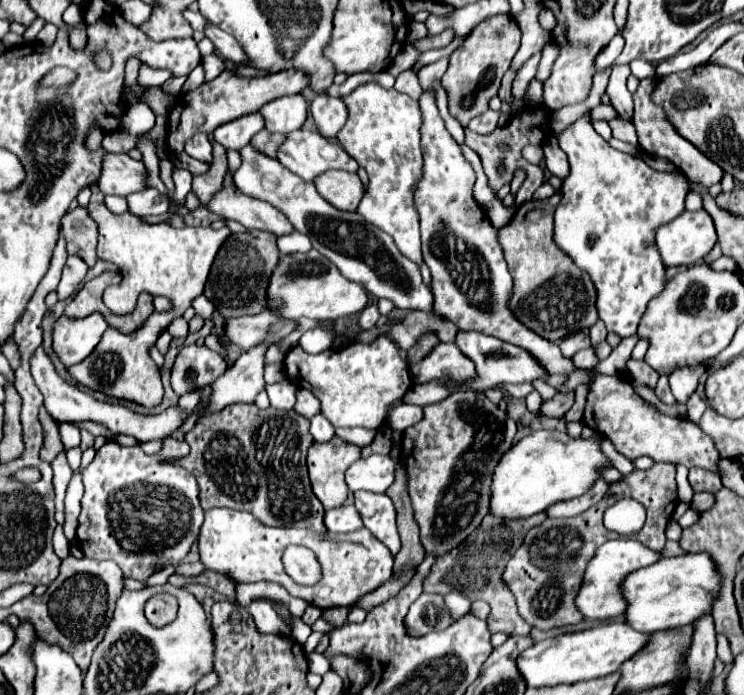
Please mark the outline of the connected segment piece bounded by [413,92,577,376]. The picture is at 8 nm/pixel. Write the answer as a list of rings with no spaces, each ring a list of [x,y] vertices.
[[[423,92],[419,106],[423,112],[423,176],[413,190],[413,202],[421,222],[423,260],[433,276],[433,312],[453,322],[459,330],[475,330],[527,350],[535,356],[535,360],[541,360],[541,368],[549,376],[567,376],[575,372],[575,364],[561,354],[557,344],[543,340],[529,328],[523,328],[523,324],[519,324],[515,314],[507,308],[513,278],[497,240],[497,228],[493,228],[485,210],[473,198],[473,166],[465,160],[461,146],[447,132],[431,92]]]

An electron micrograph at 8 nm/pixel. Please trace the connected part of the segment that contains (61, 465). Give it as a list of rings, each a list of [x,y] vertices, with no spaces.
[[[61,452],[53,462],[53,486],[55,486],[55,506],[57,506],[57,512],[55,512],[55,518],[57,522],[65,524],[65,510],[63,510],[63,498],[65,498],[65,490],[67,490],[67,484],[71,480],[71,468],[67,464],[67,458],[65,458],[65,452]]]

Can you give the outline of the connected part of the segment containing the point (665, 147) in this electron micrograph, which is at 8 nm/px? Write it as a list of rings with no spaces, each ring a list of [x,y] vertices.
[[[649,76],[643,78],[639,88],[633,92],[633,102],[635,102],[635,110],[633,110],[633,124],[637,128],[637,136],[639,136],[639,146],[657,158],[665,158],[669,162],[675,164],[675,168],[679,168],[689,180],[703,184],[705,188],[709,188],[711,184],[719,184],[723,178],[723,170],[709,160],[707,156],[703,156],[703,152],[699,152],[699,148],[695,148],[691,142],[683,140],[683,136],[679,136],[679,132],[675,132],[675,126],[671,124],[671,120],[667,120],[663,108],[655,106],[655,102],[651,100],[651,92],[655,90],[657,84],[657,76]]]

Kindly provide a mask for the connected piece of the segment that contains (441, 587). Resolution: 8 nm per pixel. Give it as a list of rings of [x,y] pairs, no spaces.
[[[545,512],[539,516],[531,516],[527,520],[497,520],[497,516],[485,516],[479,528],[463,540],[457,548],[451,552],[445,552],[443,556],[437,558],[429,578],[425,580],[425,592],[435,592],[435,594],[449,594],[453,590],[461,592],[463,596],[471,600],[485,600],[491,606],[491,614],[487,618],[491,634],[495,632],[507,632],[509,636],[527,636],[531,632],[531,626],[519,616],[515,598],[507,584],[503,582],[503,572],[509,562],[509,558],[515,554],[515,550],[523,544],[523,538],[529,528],[541,524],[545,520]]]

